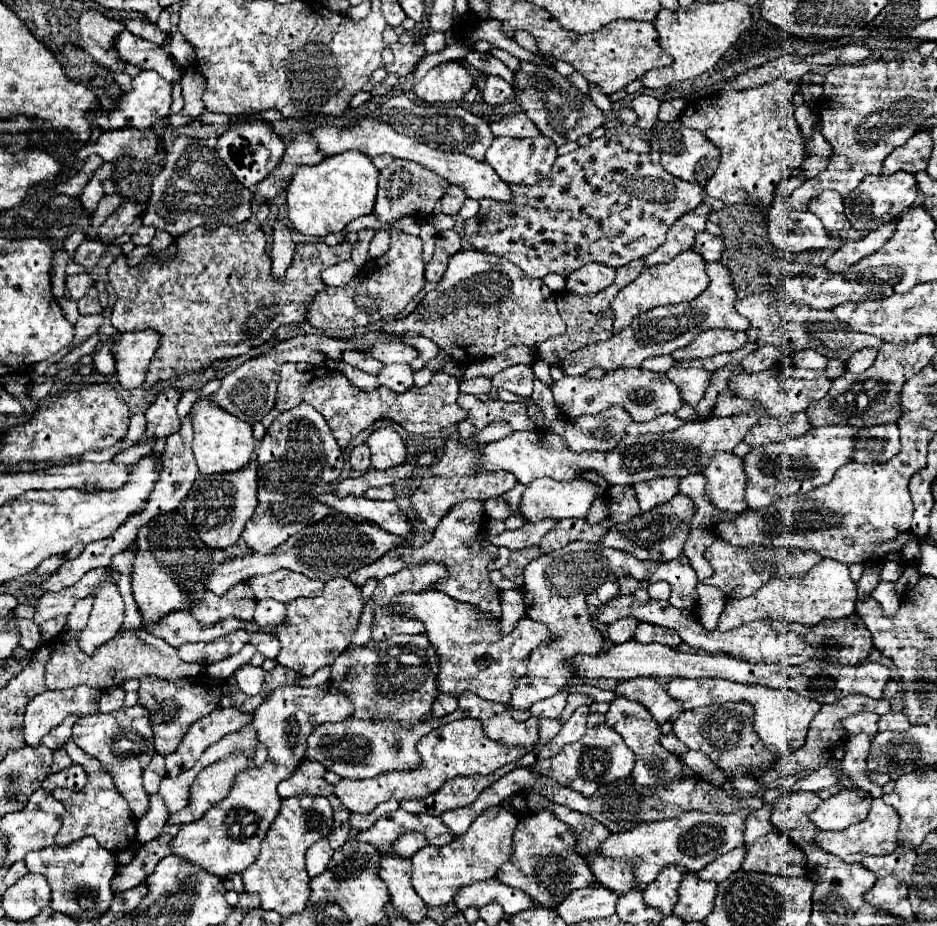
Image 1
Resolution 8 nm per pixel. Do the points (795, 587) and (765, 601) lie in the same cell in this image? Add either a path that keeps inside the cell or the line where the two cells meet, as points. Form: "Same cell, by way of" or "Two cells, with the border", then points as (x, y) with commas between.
Same cell, by way of (764, 600)

